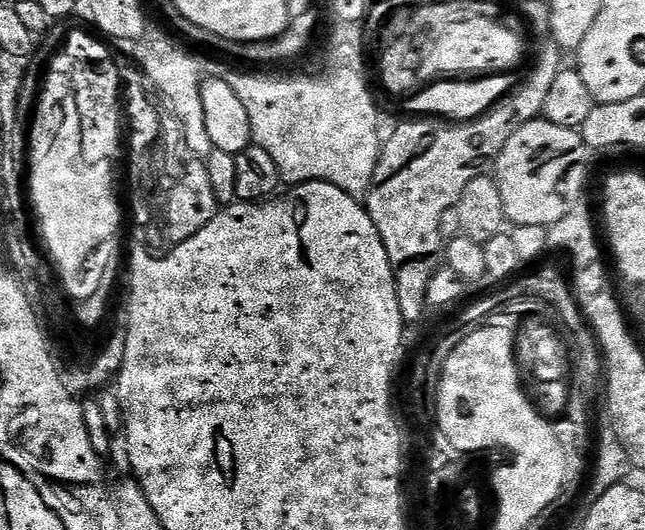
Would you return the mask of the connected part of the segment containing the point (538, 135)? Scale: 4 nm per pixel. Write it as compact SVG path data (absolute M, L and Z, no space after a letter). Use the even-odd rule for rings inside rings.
M537 118L526 122L512 135L510 142L502 150L502 154L494 165L494 179L498 190L502 190L502 206L504 219L509 225L521 228L522 226L542 226L559 222L576 208L576 199L584 192L584 183L588 180L588 156L590 149L579 131L566 126L554 126L554 122Z

